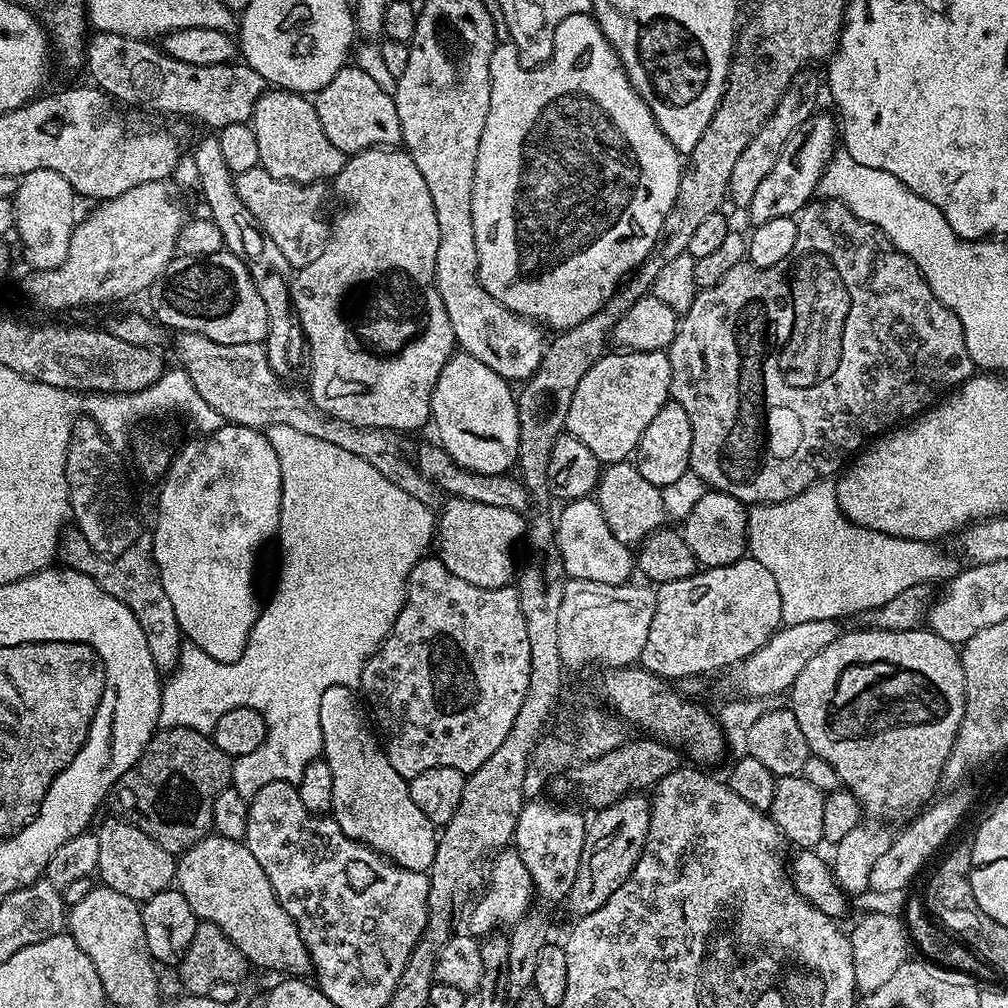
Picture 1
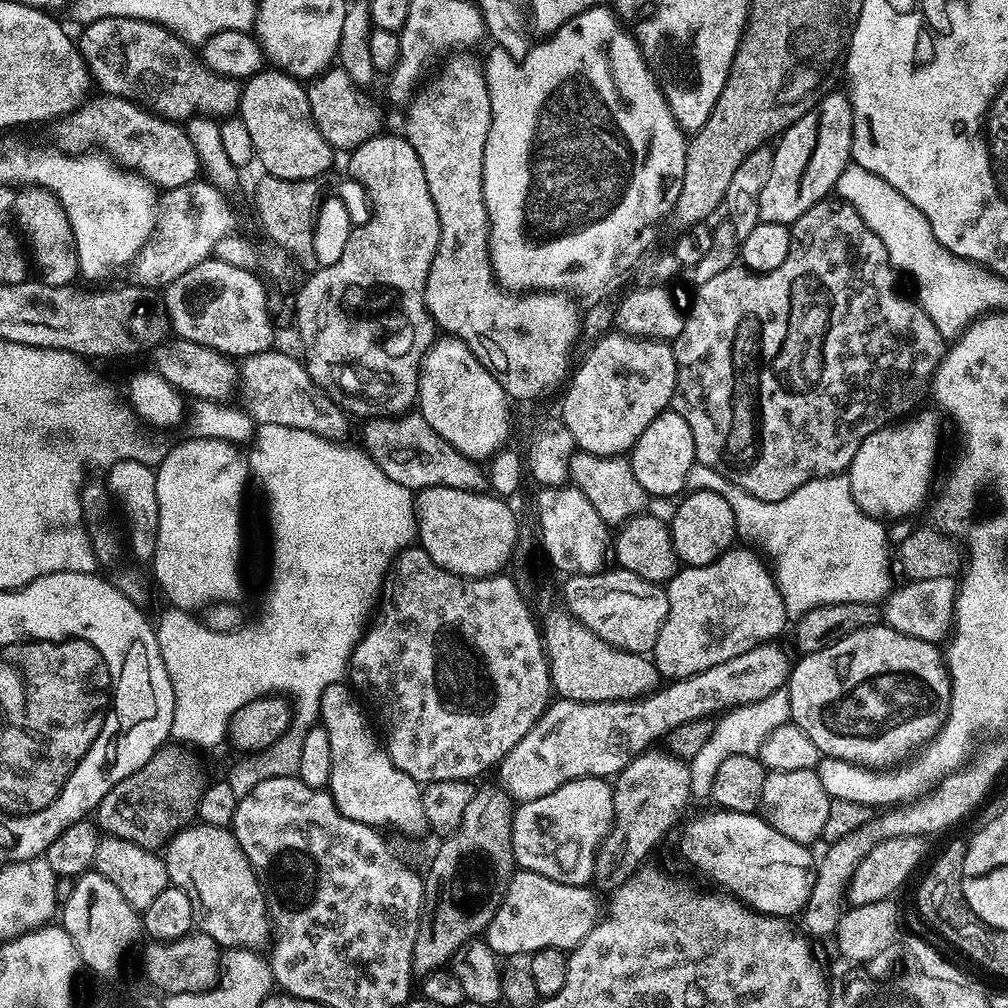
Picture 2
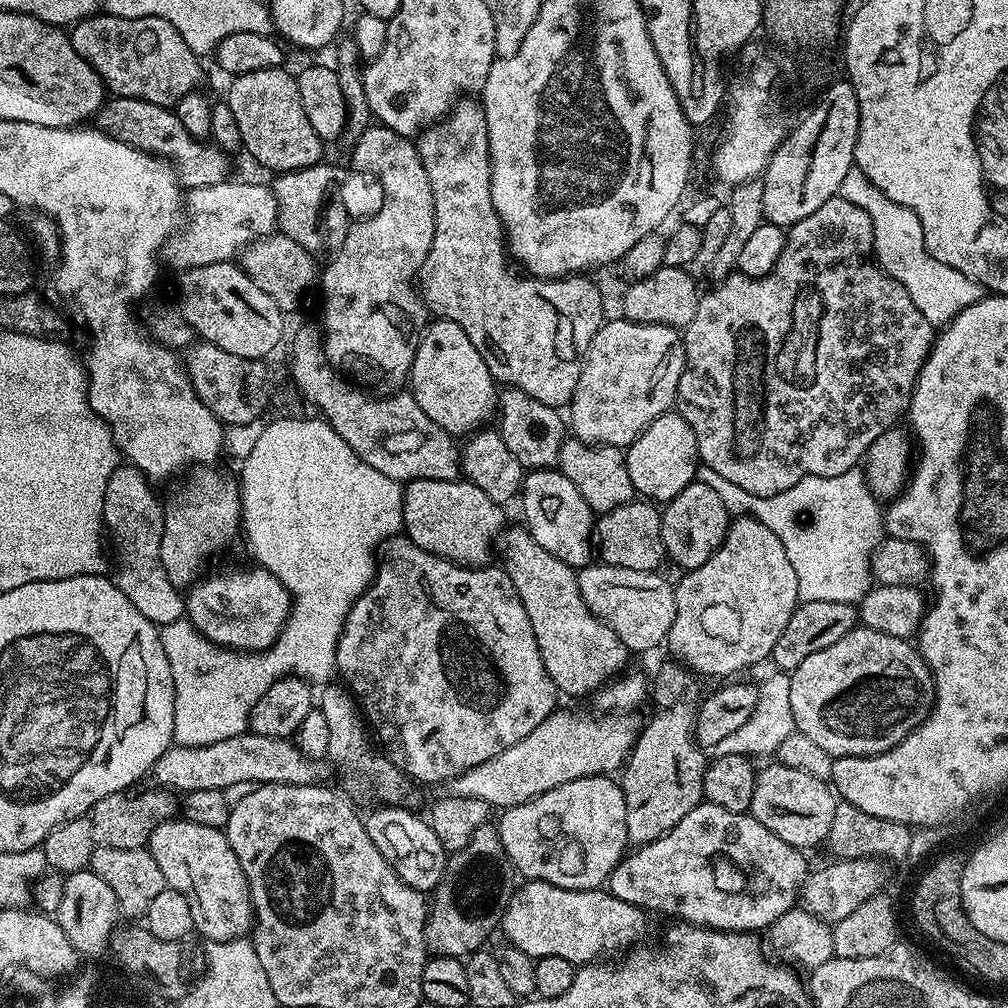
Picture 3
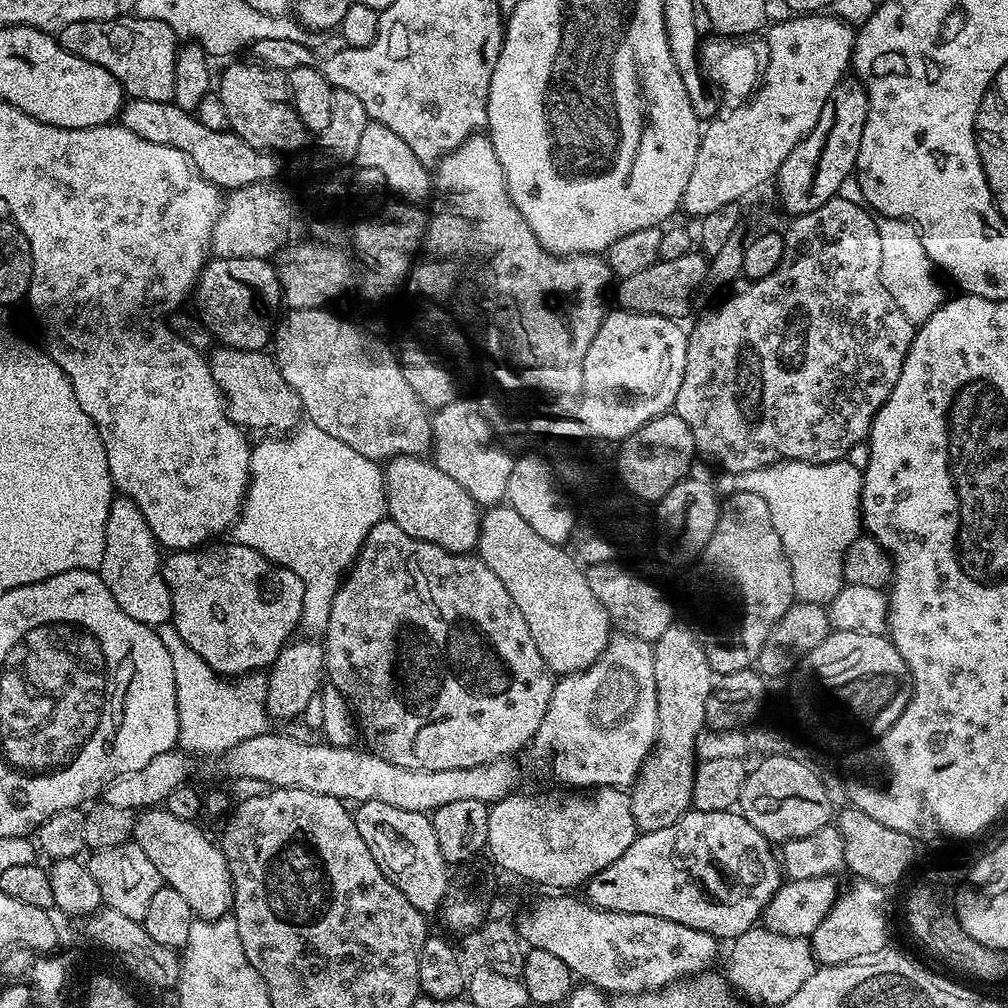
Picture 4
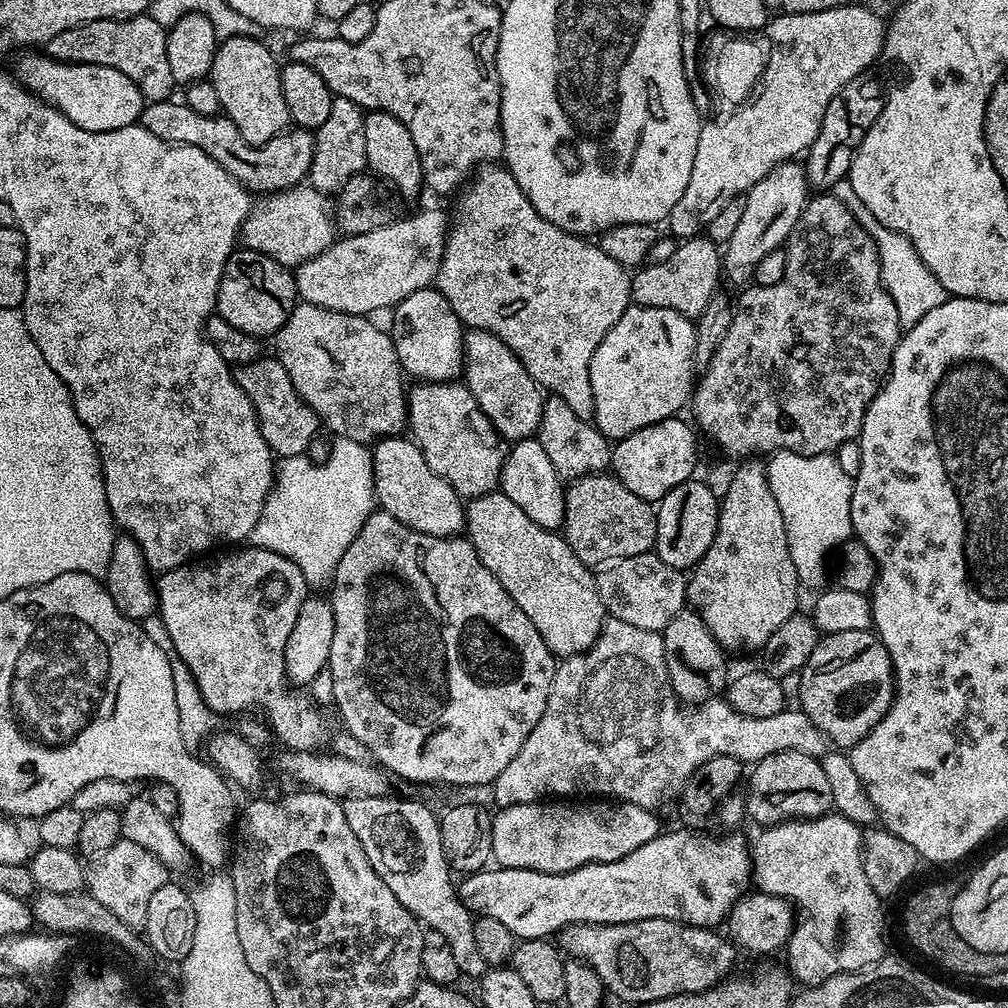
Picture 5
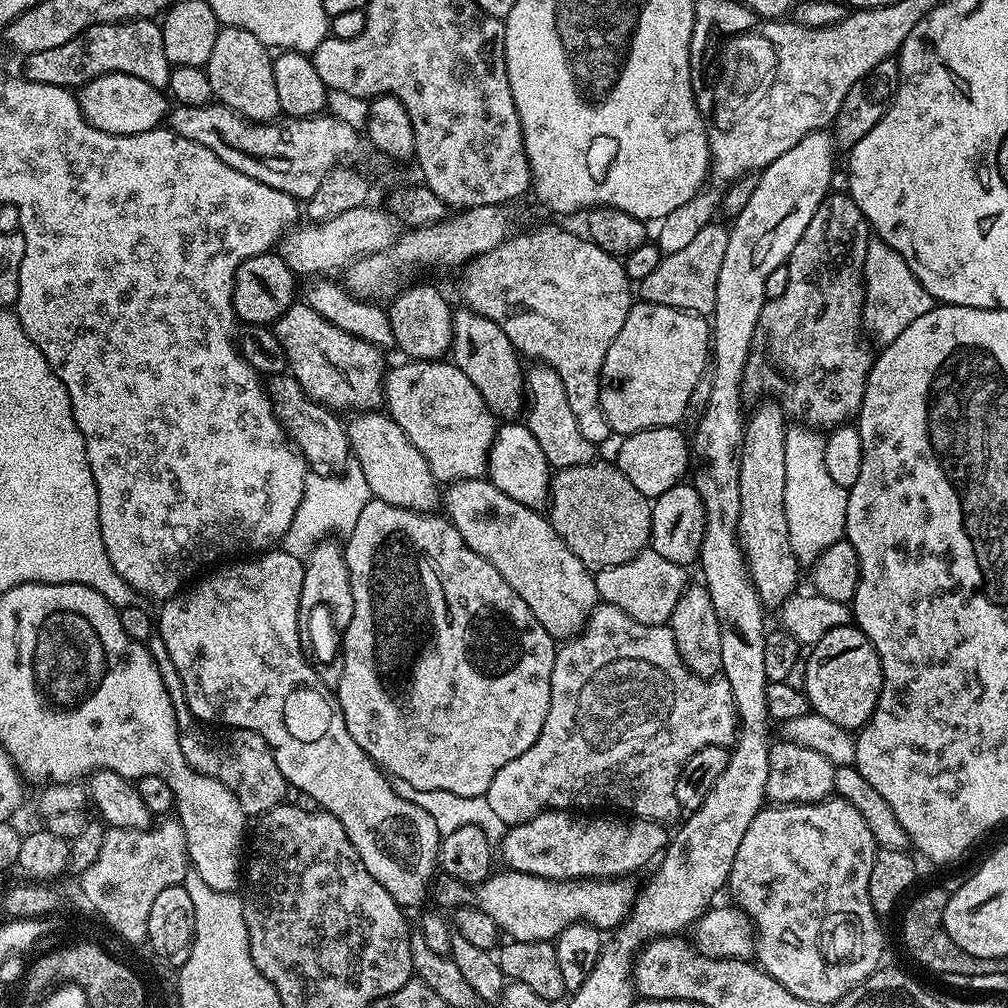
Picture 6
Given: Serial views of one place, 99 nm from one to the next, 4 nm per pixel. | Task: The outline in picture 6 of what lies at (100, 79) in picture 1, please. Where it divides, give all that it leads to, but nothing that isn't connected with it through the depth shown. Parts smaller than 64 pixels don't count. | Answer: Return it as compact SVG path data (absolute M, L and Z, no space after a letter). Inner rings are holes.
M145 18L118 24L95 24L80 32L62 46L50 46L50 50L29 52L23 57L23 75L34 82L79 89L88 80L104 72L121 72L142 78L150 86L167 89L173 65L166 58L166 46L162 46L162 30L155 19Z

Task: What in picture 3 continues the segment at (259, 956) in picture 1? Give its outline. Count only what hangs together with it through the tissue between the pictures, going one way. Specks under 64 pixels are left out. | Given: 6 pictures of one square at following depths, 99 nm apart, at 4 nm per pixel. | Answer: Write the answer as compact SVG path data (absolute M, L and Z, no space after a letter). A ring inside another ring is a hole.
M183 818L164 820L152 831L146 847L154 862L158 862L158 870L162 870L165 885L178 890L178 894L182 894L186 902L190 902L192 927L197 933L201 932L205 936L205 941L239 940L251 933L254 917L246 874L238 862L238 854L234 854L227 835L221 829L198 826L198 822Z

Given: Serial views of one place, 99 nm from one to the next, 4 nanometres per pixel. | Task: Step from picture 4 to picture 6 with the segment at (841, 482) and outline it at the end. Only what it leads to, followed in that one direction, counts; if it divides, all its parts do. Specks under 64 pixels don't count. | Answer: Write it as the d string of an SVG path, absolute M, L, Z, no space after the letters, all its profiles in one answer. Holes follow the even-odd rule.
M799 422L793 423L786 431L786 526L790 534L790 550L794 550L794 558L802 566L812 565L826 546L834 546L834 542L845 539L848 489L838 486L838 482L830 478L830 470L826 470L825 439L823 431Z

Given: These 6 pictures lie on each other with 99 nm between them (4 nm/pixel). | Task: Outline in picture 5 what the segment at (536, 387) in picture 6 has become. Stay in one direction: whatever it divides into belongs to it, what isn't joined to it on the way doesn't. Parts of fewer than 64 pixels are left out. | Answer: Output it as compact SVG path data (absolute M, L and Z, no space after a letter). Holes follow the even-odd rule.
M545 399L538 439L561 481L573 482L584 476L603 473L611 465L612 444L608 437L598 431L592 420L578 418L578 414L561 400Z

